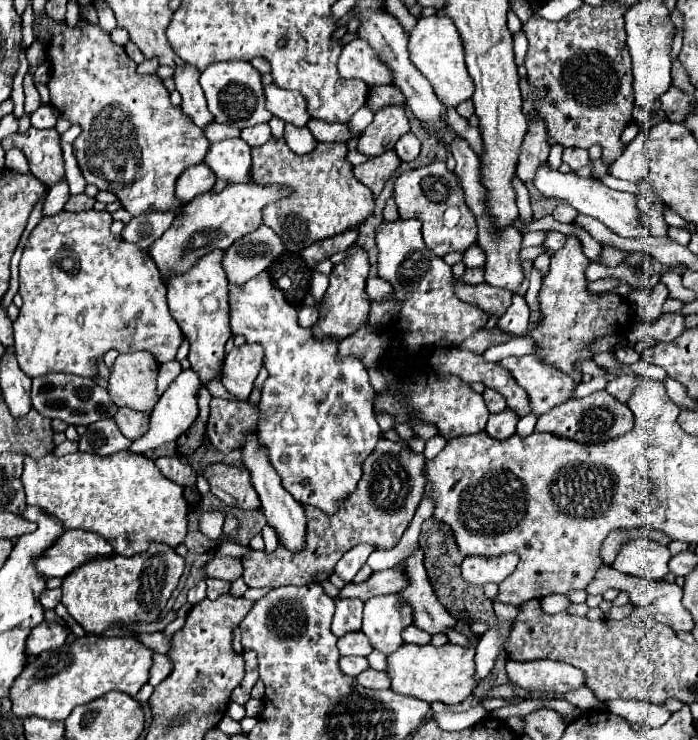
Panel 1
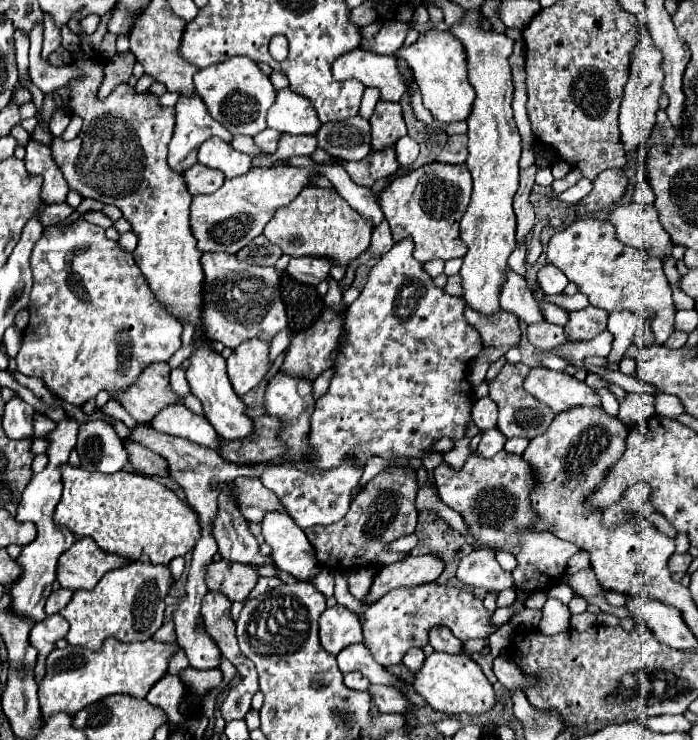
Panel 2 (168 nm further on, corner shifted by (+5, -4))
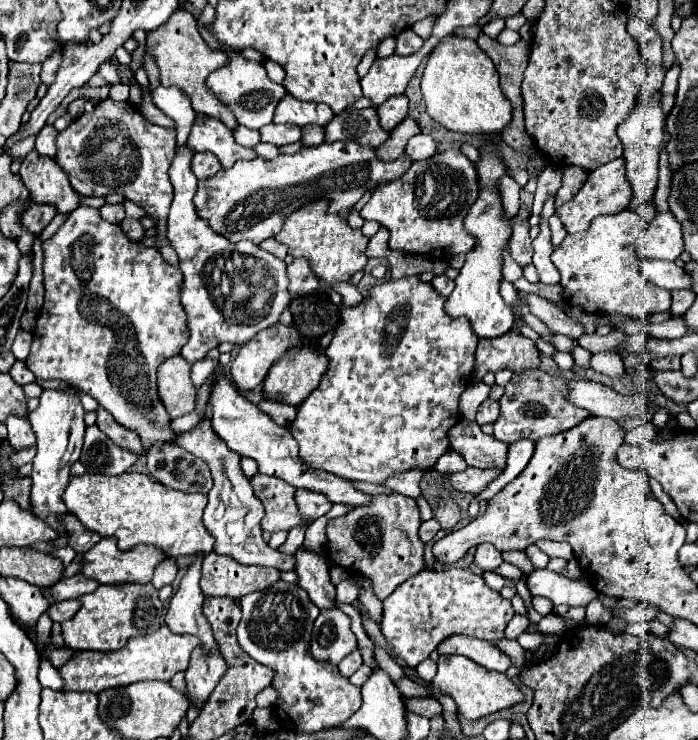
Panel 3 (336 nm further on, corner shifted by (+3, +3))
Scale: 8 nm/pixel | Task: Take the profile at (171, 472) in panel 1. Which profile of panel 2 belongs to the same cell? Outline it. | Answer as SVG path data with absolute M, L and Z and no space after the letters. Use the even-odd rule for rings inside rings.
M125 439L123 445L127 449L129 463L135 473L141 473L147 477L157 477L157 475L165 477L167 475L167 461L161 459L161 455L157 455L157 453L149 451L147 447L141 447L139 443L129 441L129 439Z

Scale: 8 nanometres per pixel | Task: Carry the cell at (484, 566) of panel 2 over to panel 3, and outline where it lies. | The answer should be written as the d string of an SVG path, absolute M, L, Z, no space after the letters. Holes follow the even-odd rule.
M479 544L473 562L485 572L485 570L497 570L503 564L503 558L493 544Z

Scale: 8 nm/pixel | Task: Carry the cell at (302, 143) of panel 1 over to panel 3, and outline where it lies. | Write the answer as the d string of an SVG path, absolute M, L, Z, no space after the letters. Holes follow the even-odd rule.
M307 124L301 128L303 130L303 138L301 142L305 146L317 146L323 142L323 128L321 126L315 126L315 124Z

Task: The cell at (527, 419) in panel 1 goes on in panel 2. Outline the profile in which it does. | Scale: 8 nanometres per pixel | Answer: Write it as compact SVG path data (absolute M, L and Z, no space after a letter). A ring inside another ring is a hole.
M513 437L513 439L507 439L507 443L505 443L505 449L509 451L509 453L513 453L513 455L523 455L523 451L527 449L527 439L523 439L523 437Z

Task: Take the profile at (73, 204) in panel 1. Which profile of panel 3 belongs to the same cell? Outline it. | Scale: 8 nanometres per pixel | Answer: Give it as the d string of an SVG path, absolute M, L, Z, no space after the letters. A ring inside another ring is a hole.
M31 204L21 218L21 224L33 232L33 234L41 234L41 230L53 220L55 216L55 208L51 208L51 204Z

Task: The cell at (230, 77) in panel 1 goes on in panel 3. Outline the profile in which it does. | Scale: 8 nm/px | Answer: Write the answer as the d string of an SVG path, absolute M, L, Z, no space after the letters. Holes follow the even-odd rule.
M237 52L229 54L229 62L223 68L211 72L207 76L205 84L223 104L227 104L231 108L231 112L235 114L239 124L253 128L253 130L259 130L273 120L275 106L285 96L285 88L281 84L275 84L269 80L263 64L251 62L251 60L243 58L243 54L237 54Z

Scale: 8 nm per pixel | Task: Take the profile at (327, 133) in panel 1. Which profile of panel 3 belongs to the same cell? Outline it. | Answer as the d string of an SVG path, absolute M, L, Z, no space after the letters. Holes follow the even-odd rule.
M375 108L345 110L325 126L325 142L357 142L369 148L381 146L389 134L379 126Z

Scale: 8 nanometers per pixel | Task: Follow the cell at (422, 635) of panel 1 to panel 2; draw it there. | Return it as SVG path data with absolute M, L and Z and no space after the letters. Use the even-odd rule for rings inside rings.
M413 649L413 651L409 651L409 655L405 655L405 659L403 659L403 663L409 667L409 671L411 673L415 673L415 671L419 671L425 661L425 653L421 651L421 649Z

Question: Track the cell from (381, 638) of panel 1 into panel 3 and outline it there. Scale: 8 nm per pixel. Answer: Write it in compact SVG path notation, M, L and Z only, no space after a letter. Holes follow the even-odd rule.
M425 568L419 576L411 576L411 580L399 584L399 588L383 600L379 628L395 656L405 660L407 666L417 666L451 634L473 636L487 642L503 638L503 630L513 614L511 600L505 600L499 592L491 590L485 580L471 570L447 568L439 572Z

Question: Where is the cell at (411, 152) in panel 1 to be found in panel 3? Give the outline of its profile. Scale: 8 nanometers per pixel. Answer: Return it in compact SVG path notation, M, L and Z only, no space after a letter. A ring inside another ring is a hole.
M415 134L407 146L405 146L405 154L415 162L415 160L425 160L429 156L435 154L435 142L431 136L427 134Z

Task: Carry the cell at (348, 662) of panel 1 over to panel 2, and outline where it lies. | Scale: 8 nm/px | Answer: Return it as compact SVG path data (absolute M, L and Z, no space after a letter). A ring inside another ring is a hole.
M349 673L349 675L345 675L345 685L349 687L349 689L355 689L355 691L367 691L369 689L369 679L365 677L365 675L361 675L361 673Z

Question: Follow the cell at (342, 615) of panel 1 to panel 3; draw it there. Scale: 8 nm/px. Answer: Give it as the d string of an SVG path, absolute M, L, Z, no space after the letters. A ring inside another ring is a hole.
M329 608L317 616L311 638L311 652L317 660L339 664L355 648L357 638L351 632L351 618L345 612Z

